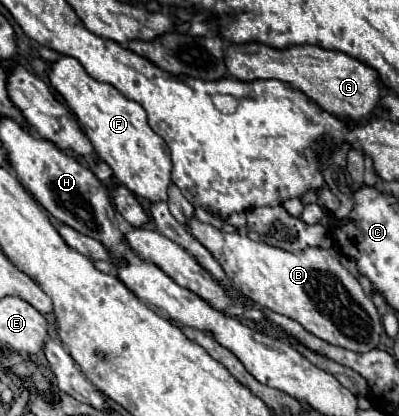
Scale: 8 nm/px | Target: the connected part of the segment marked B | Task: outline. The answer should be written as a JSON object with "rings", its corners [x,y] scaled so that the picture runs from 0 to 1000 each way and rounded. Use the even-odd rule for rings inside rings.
{"rings":[[[489,519],[469,529],[469,543],[609,712],[744,769],[764,793],[825,827],[890,846],[925,846],[950,832],[955,769],[945,740],[915,707],[905,678],[850,630],[845,606],[820,596],[774,596],[754,611],[714,606],[659,582],[634,582],[604,563],[564,563],[529,538],[499,534]]]}

